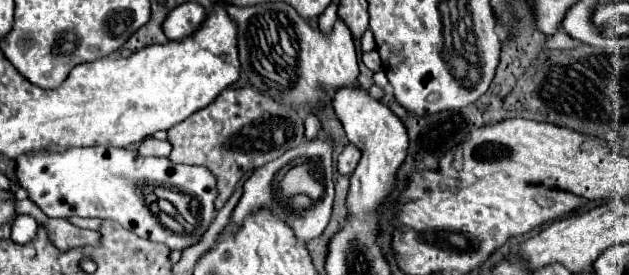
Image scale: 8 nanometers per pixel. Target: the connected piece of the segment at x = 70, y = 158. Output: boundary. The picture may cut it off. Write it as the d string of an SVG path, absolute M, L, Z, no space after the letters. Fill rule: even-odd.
M76 147L62 153L26 153L26 157L18 157L16 161L16 181L28 191L28 199L34 201L46 217L70 219L78 215L112 219L138 237L164 243L170 249L184 249L200 239L200 233L210 225L216 199L216 179L208 169L174 165L170 159L142 157L138 151L118 147ZM146 185L178 187L182 193L196 197L202 213L198 231L194 235L184 235L162 227L144 201L142 191Z

